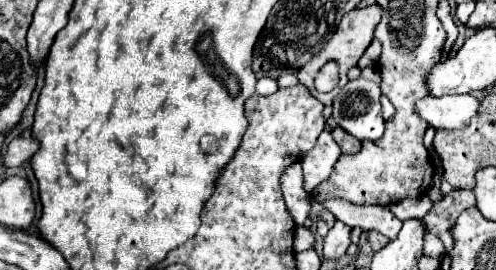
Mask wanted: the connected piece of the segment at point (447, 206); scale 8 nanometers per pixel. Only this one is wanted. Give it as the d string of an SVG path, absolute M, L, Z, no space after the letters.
M453 190L449 194L445 194L443 200L433 204L431 212L423 218L425 226L429 232L433 232L441 238L441 242L445 244L447 250L451 250L453 248L451 228L453 228L455 220L459 218L459 214L471 206L475 206L473 190Z

